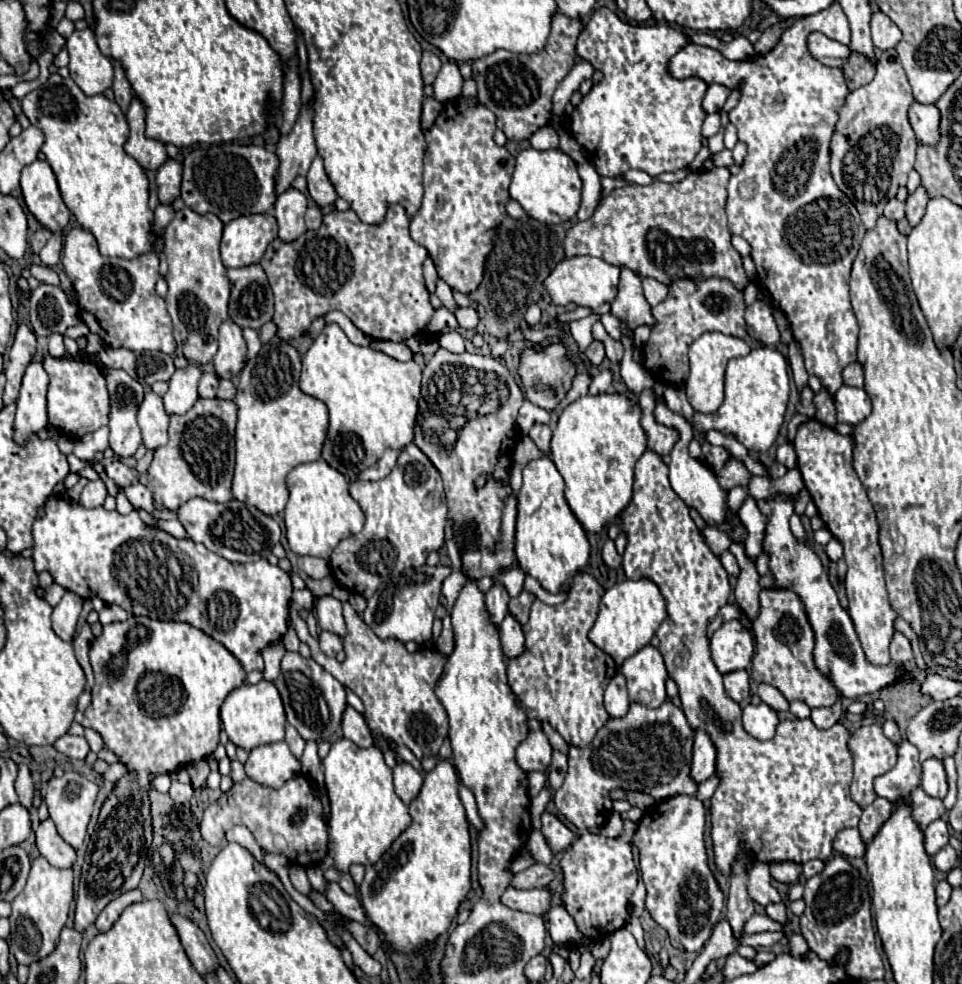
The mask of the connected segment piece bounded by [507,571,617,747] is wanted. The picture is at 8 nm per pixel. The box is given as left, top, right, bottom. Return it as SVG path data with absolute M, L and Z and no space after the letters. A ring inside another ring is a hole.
M581 571L575 575L567 599L561 605L545 605L535 599L529 621L523 625L525 653L507 661L509 687L519 707L529 719L549 721L549 725L575 747L587 747L593 735L609 721L609 713L603 707L603 691L611 675L617 673L617 665L587 639L603 593L599 581Z

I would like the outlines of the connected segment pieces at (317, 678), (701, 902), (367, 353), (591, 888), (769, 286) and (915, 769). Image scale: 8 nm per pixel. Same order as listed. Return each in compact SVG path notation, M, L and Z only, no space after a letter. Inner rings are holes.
M287 651L281 661L281 673L273 683L283 699L287 721L299 731L305 741L333 739L341 731L341 715L347 707L345 689L313 657L301 657L299 653Z
M675 795L673 799L665 799L647 809L637 823L637 831L633 833L633 845L639 849L639 867L643 881L647 885L645 907L649 915L669 933L671 945L681 947L685 951L703 949L705 941L711 937L713 925L719 921L723 909L723 893L719 883L709 867L707 845L705 845L705 807L699 799L691 795Z
M329 323L303 355L301 391L323 401L329 409L329 431L321 457L341 475L355 479L383 455L385 449L401 449L413 441L413 425L417 419L417 401L421 397L421 367L415 361L401 363L371 347L353 345L337 323Z
M585 833L563 853L561 869L565 907L575 917L579 931L587 939L599 941L625 925L629 919L629 899L637 887L637 867L627 837L607 839L603 835Z
M835 1L825 11L809 15L807 19L795 23L783 33L777 47L765 55L757 55L749 61L729 61L719 51L711 47L687 45L681 49L669 63L669 71L677 79L699 77L705 83L721 83L735 87L739 79L745 79L739 105L729 113L731 123L737 127L739 141L747 143L747 155L741 165L741 171L731 177L727 185L727 217L729 229L735 235L741 235L751 245L751 257L757 267L757 283L767 293L767 297L785 313L791 323L793 337L799 343L805 369L809 375L821 379L821 385L833 397L843 385L841 371L857 361L857 321L849 303L849 273L851 263L859 251L865 227L859 219L853 203L839 191L831 173L829 173L829 141L837 123L837 109L841 107L847 85L841 69L825 67L815 61L807 51L807 35L811 31L821 31L829 39L849 39L849 21ZM741 181L755 181L755 197L741 199L739 185Z
M909 741L899 743L899 757L891 771L875 779L875 793L889 801L909 795L921 781L921 763L919 751Z

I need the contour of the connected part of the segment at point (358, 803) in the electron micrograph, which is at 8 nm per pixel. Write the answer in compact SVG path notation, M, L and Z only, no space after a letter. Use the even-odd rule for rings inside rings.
M337 739L323 759L325 787L331 803L329 817L329 855L337 869L347 873L349 865L373 865L391 847L391 843L409 827L407 805L393 789L393 773L383 761L381 749L357 747L351 739Z

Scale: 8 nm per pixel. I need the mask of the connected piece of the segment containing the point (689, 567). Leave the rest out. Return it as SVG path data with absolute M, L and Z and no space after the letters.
M645 451L643 457L637 461L635 465L635 485L633 485L633 499L631 503L625 507L625 511L621 513L621 519L623 519L623 531L627 533L629 541L627 541L627 547L625 547L625 553L623 553L623 569L625 569L625 575L627 579L651 579L659 589L661 589L661 595L665 597L665 603L667 603L667 619L661 623L661 627L657 629L657 637L659 637L659 651L665 659L665 665L667 665L667 671L669 671L669 677L677 683L679 687L679 697L681 697L681 707L683 707L683 713L689 721L689 725L693 729L703 729L709 733L709 737L713 739L715 747L717 747L717 775L721 779L715 795L711 797L711 823L713 823L713 831L711 831L711 837L713 837L713 851L715 851L715 863L717 867L723 871L723 873L731 873L731 863L735 859L735 853L737 853L737 847L739 847L739 841L743 839L747 843L747 847L751 849L753 857L757 861L765 861L765 863L773 863L773 861L795 861L795 863L805 863L809 859L821 859L821 861L829 861L831 855L833 855L833 839L837 835L837 831L841 829L847 829L847 827L857 827L859 823L859 817L863 813L863 809L853 801L853 797L849 795L849 787L851 787L851 779L853 779L853 755L849 755L849 731L845 725L841 723L835 723L831 729L817 729L813 725L811 719L785 719L779 723L777 727L777 733L771 741L761 741L761 739L755 739L751 737L743 725L741 725L741 707L737 701L733 701L725 687L723 687L723 675L717 671L713 659L711 659L711 651L709 651L709 637L707 637L707 627L709 623L713 621L713 617L717 615L717 611L727 603L729 595L731 595L731 585L729 585L729 575L725 571L725 567L721 565L719 557L709 549L709 545L705 543L705 539L701 537L701 531L695 527L693 519L689 517L689 507L679 499L679 495L671 489L671 483L669 483L669 477L667 477L669 469L667 465L661 461L661 457L653 451Z

